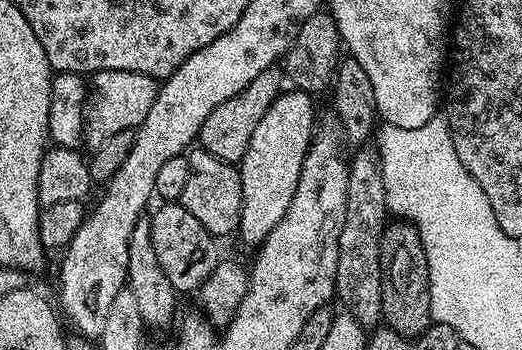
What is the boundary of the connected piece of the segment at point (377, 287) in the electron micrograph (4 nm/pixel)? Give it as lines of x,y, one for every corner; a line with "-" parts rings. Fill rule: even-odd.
365,145
355,152
356,156
350,159
348,163
348,188
346,189
346,221
342,225
342,233
338,237
338,269
336,270
336,294
337,300
344,301
343,306
351,311
356,316
358,322
365,329
372,329
383,320
382,313
382,269
380,268
380,242
382,241
382,233
384,232
386,224
390,219
390,212
386,205
386,185
382,181
382,169
380,168
380,156
371,146

